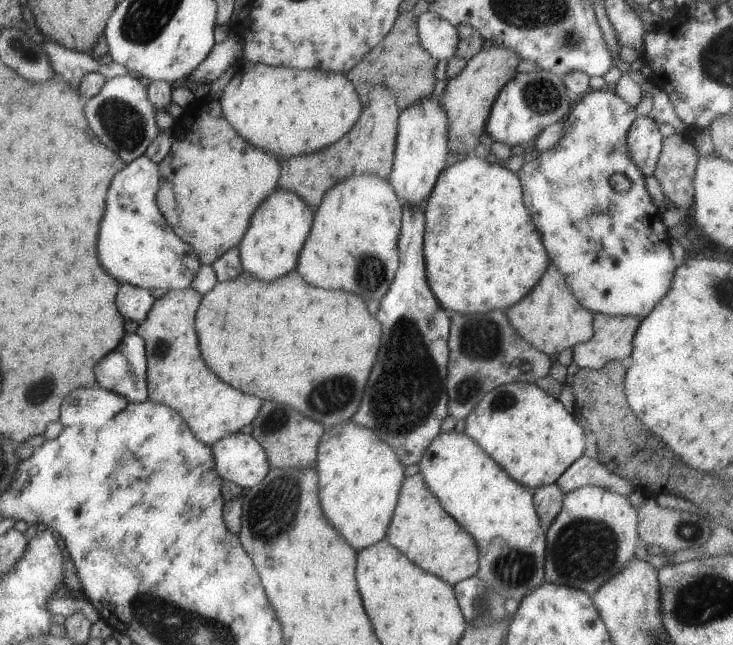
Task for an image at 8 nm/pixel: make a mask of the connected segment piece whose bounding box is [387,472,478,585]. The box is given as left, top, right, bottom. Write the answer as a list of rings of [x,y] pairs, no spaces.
[[[419,472],[403,479],[388,526],[387,542],[403,552],[421,570],[453,585],[476,574],[478,550],[473,537],[443,510]]]

